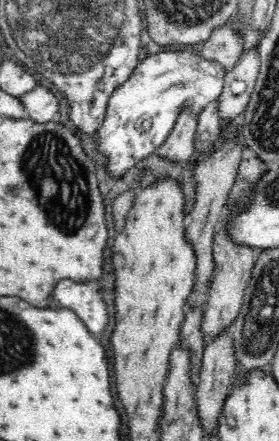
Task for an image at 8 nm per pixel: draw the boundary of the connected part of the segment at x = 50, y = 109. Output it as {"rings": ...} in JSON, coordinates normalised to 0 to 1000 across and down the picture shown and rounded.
{"rings":[[[136,193],[115,206],[72,215],[65,222],[86,236],[93,265],[108,272],[172,279],[208,265],[215,229],[161,195]]]}

